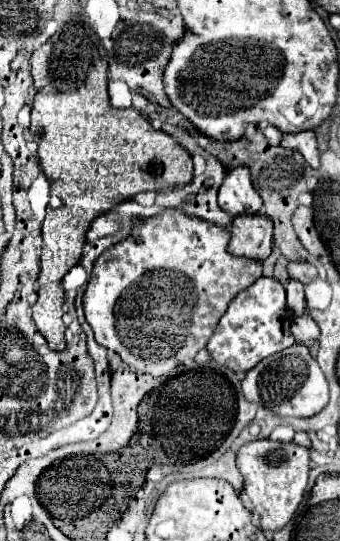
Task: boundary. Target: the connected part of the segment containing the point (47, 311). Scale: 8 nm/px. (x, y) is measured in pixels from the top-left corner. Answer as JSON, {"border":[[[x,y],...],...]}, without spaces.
{"border":[[[85,30],[85,34],[77,32],[61,32],[61,34],[55,34],[53,38],[49,38],[39,50],[33,52],[31,56],[31,74],[33,74],[33,84],[35,84],[35,100],[33,100],[33,106],[31,106],[31,126],[29,126],[29,132],[33,134],[33,140],[37,142],[37,156],[39,156],[39,162],[41,162],[41,170],[43,174],[47,176],[49,184],[51,184],[51,200],[49,200],[49,206],[47,206],[47,216],[45,216],[45,222],[43,222],[43,248],[41,248],[41,274],[39,274],[39,292],[37,292],[37,302],[33,306],[33,322],[37,326],[37,330],[45,336],[47,344],[51,350],[63,350],[65,348],[65,324],[61,320],[63,316],[63,300],[65,300],[65,294],[63,294],[63,286],[61,286],[61,280],[63,276],[71,270],[71,266],[77,264],[79,256],[81,256],[81,250],[83,250],[83,244],[85,244],[85,232],[89,228],[89,224],[101,216],[103,212],[109,212],[113,206],[117,206],[121,200],[127,200],[131,196],[135,196],[137,192],[143,192],[143,190],[169,190],[177,184],[185,184],[193,178],[193,160],[189,156],[189,152],[177,144],[167,132],[163,130],[155,130],[151,126],[151,122],[135,108],[129,108],[129,110],[119,110],[119,108],[113,108],[111,102],[109,102],[109,96],[107,96],[107,58],[105,58],[105,48],[103,44],[99,42],[99,38],[95,36],[95,32],[91,30]]]}

